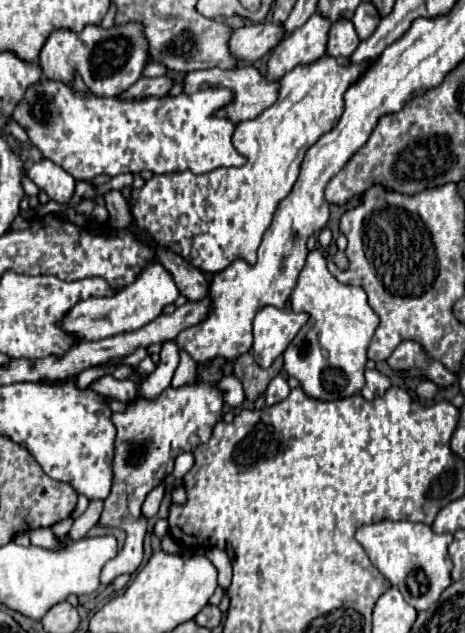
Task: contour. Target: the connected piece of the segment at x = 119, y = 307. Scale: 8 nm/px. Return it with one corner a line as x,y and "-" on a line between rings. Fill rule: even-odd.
154,262
140,274
140,278
132,286
118,290
114,296
102,296
102,298
92,296
88,300
80,300
76,306
72,306
64,314
60,328
68,336
78,338
80,342
102,340
108,336
132,332
132,330
146,326
148,322
152,322
162,312
164,306
174,304
176,298
178,298
178,288
172,282
172,274
160,262

